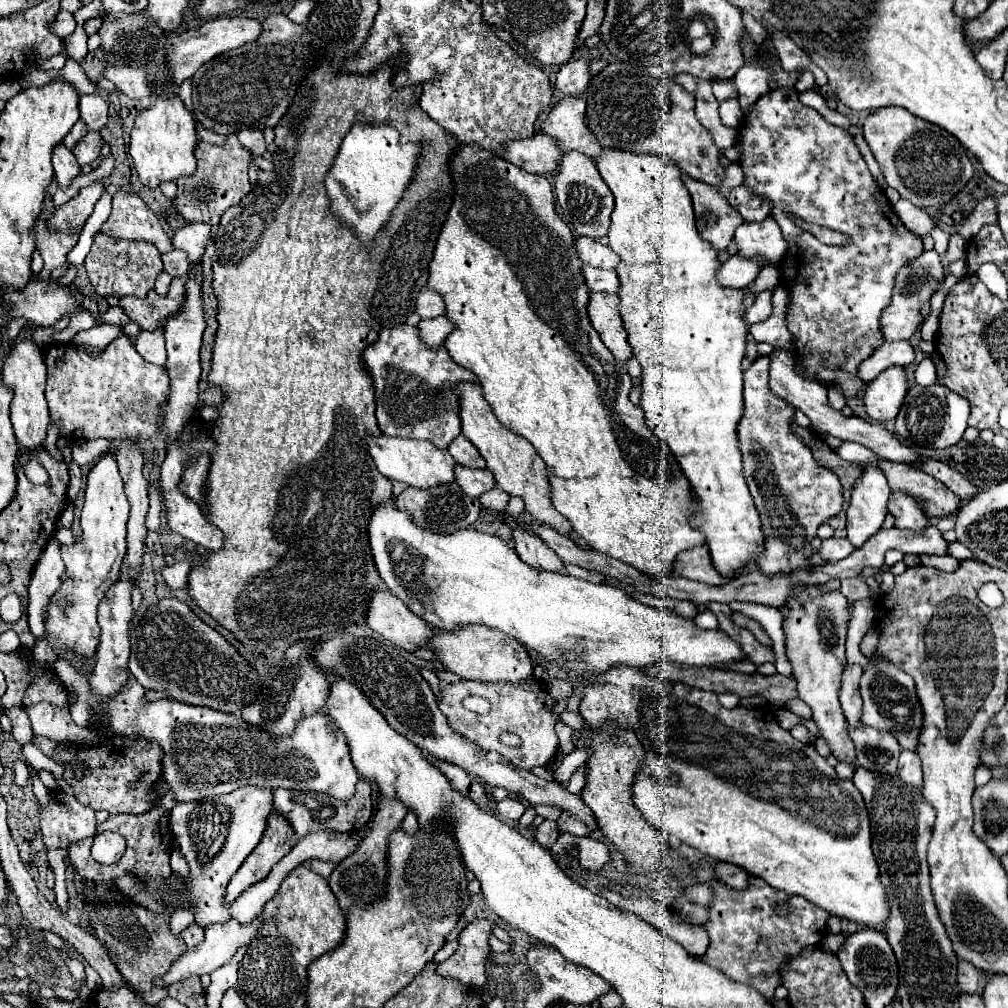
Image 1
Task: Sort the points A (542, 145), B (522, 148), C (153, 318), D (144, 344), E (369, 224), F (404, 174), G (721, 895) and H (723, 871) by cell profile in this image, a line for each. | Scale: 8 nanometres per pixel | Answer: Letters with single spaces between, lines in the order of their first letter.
A B
C
D
E F
G
H

